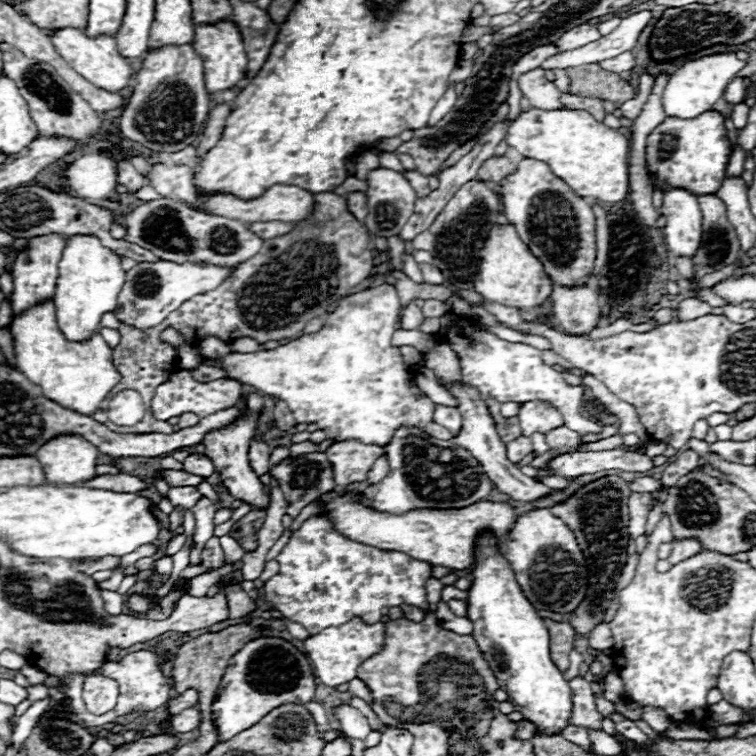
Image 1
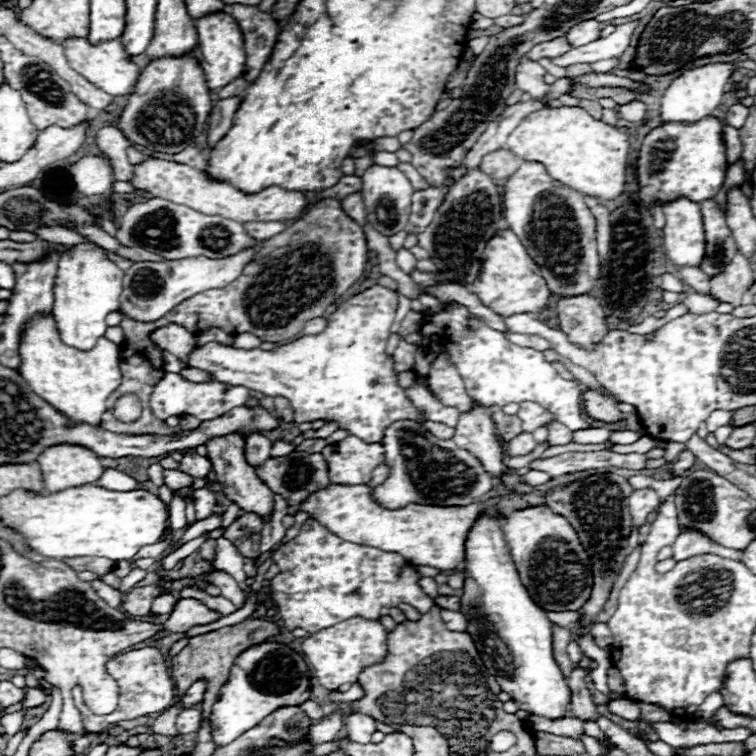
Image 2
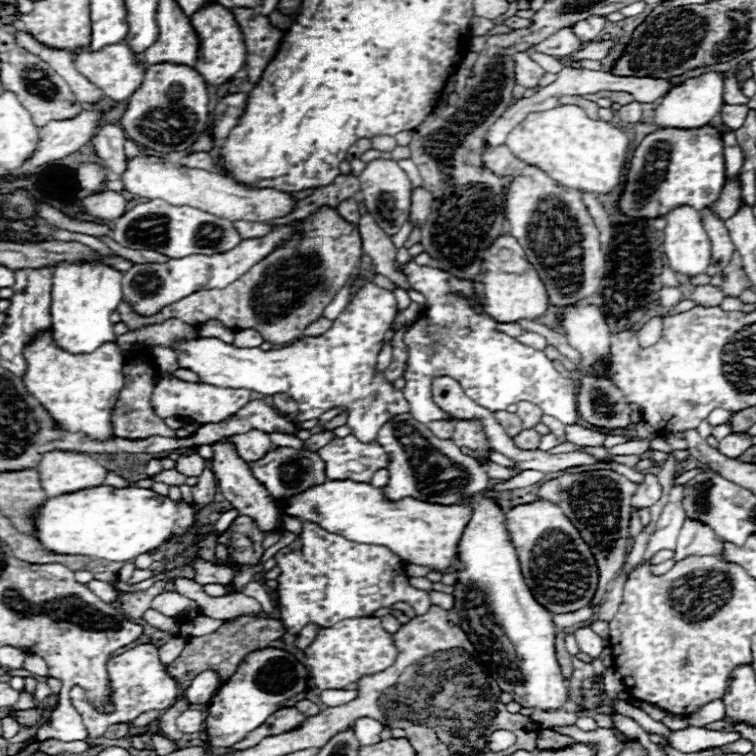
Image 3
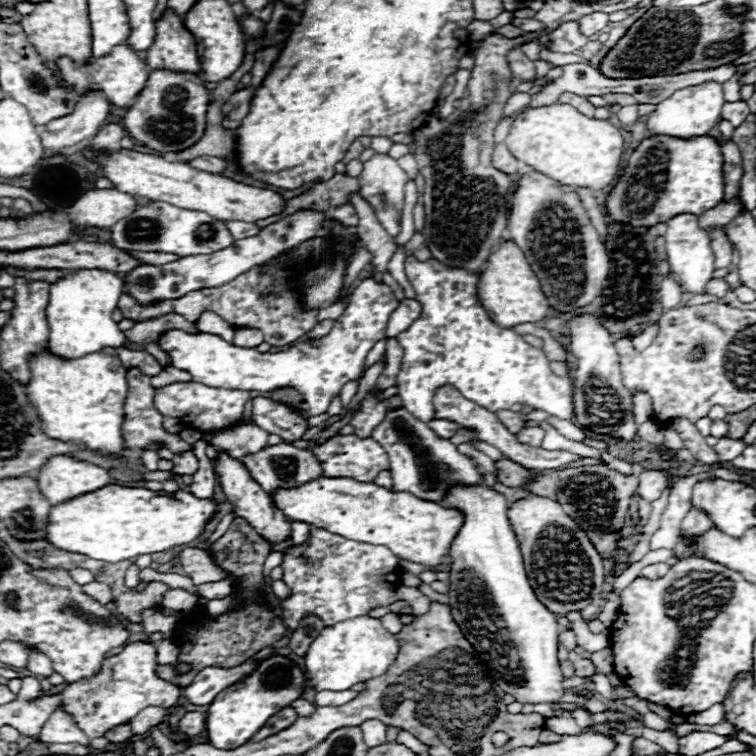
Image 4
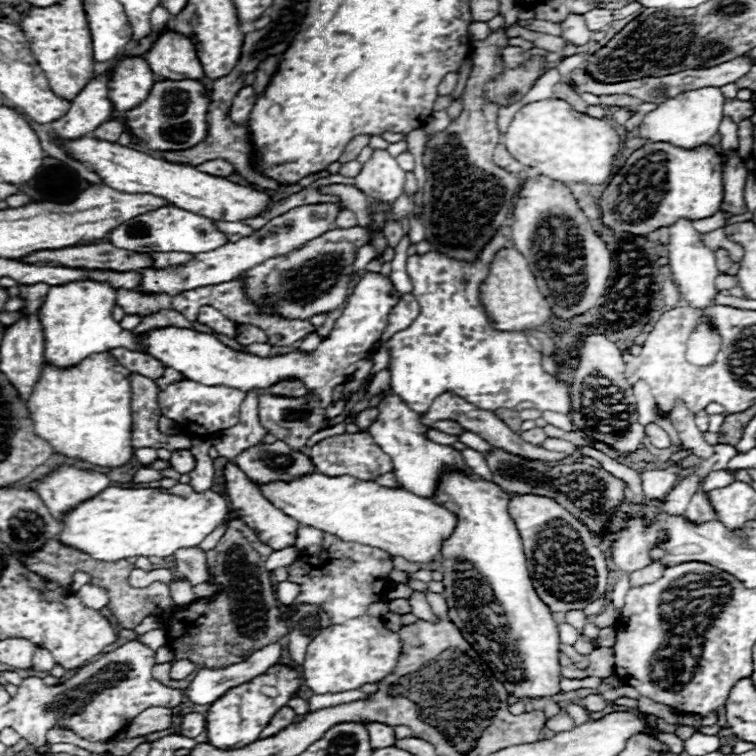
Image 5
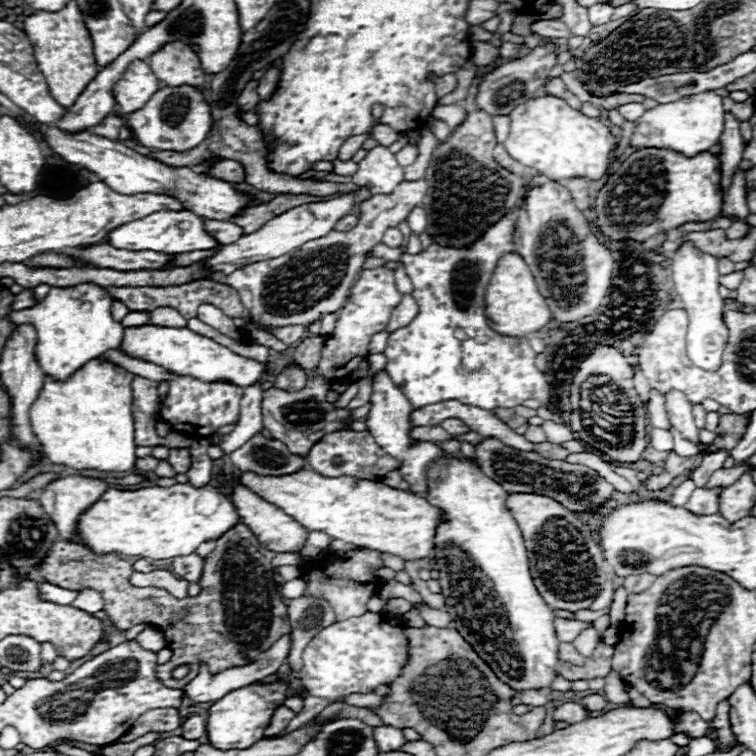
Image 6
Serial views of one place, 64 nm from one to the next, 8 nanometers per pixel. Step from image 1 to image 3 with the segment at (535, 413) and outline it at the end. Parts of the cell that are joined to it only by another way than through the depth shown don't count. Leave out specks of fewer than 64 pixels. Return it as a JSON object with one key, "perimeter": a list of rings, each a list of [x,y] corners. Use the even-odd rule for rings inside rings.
{"perimeter":[[[530,402],[518,404],[518,412],[516,414],[524,422],[524,428],[534,428],[536,424],[540,424],[540,420],[544,416],[544,412],[536,404],[530,404]]]}

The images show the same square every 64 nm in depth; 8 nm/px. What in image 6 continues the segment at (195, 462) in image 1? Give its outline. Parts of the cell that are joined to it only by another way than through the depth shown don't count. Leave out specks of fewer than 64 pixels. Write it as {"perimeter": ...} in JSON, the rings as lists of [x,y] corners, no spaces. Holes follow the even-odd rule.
{"perimeter":[[[172,448],[168,462],[170,462],[170,466],[174,468],[176,474],[186,474],[190,470],[190,464],[192,464],[188,448]]]}

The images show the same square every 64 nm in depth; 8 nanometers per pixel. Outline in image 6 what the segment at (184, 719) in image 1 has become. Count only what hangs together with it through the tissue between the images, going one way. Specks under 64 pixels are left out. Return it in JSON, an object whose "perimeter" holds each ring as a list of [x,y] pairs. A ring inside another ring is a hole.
{"perimeter":[[[190,716],[182,722],[182,736],[188,740],[198,740],[202,734],[206,734],[206,718],[204,716]]]}

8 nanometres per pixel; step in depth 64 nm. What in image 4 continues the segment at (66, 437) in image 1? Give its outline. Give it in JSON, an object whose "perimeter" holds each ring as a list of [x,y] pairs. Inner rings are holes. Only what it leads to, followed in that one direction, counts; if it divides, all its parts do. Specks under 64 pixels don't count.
{"perimeter":[[[66,454],[52,456],[38,470],[38,486],[50,504],[60,504],[62,500],[104,488],[110,482],[104,468]]]}

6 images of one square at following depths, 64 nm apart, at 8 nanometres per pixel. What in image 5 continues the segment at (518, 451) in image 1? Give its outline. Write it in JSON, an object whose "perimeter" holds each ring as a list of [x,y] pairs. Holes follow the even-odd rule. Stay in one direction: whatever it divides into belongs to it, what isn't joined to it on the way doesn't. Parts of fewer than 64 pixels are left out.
{"perimeter":[[[532,428],[532,430],[526,430],[526,432],[520,432],[522,440],[534,444],[534,446],[540,446],[544,440],[546,440],[546,434],[542,428]]]}

